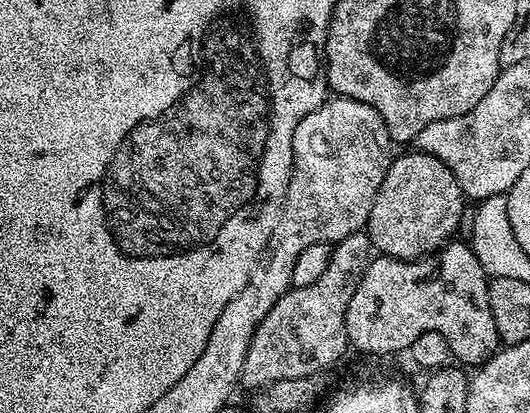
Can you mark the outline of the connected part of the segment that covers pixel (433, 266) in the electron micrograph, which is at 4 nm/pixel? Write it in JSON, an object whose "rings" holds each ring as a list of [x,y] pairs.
{"rings":[[[459,240],[449,241],[447,244],[441,246],[436,253],[428,254],[424,258],[405,260],[403,258],[386,258],[383,256],[373,257],[368,263],[362,280],[358,280],[358,288],[354,288],[354,296],[350,296],[350,308],[346,308],[346,336],[348,337],[349,347],[353,351],[361,350],[364,354],[396,354],[399,350],[400,352],[409,350],[414,340],[418,339],[418,336],[421,336],[422,333],[438,333],[439,336],[445,338],[446,344],[449,345],[451,350],[451,357],[457,363],[465,362],[465,364],[460,363],[465,367],[479,367],[481,364],[487,362],[501,345],[498,328],[494,328],[494,316],[490,312],[490,296],[488,295],[489,281],[490,279],[484,273],[482,264],[478,264],[478,256],[474,256],[471,245]]]}

